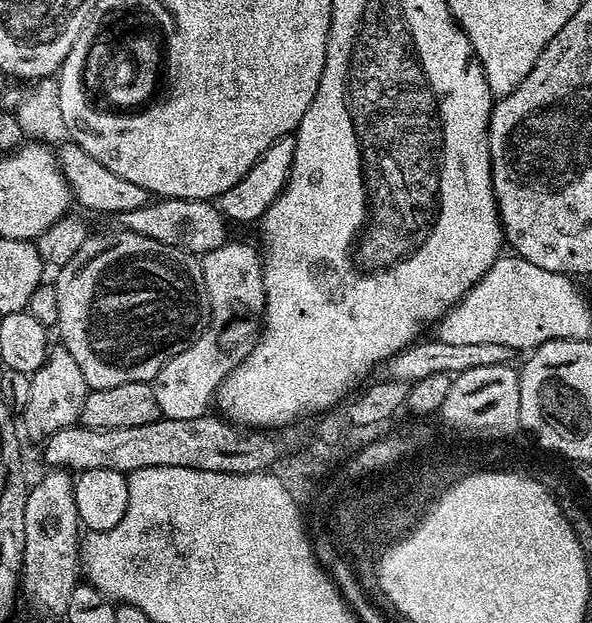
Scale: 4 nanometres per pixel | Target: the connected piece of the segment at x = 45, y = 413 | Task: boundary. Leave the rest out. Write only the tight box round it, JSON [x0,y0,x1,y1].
[20,347,87,438]

